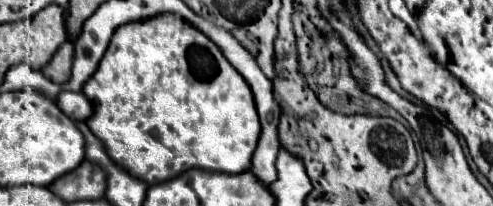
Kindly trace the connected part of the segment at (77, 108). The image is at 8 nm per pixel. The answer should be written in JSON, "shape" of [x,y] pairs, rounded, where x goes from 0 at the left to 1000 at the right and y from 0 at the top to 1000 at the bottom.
{"shape":[[[124,442],[116,471],[116,500],[128,549],[136,549],[152,587],[176,587],[189,558],[189,510],[168,451],[144,451]]]}

